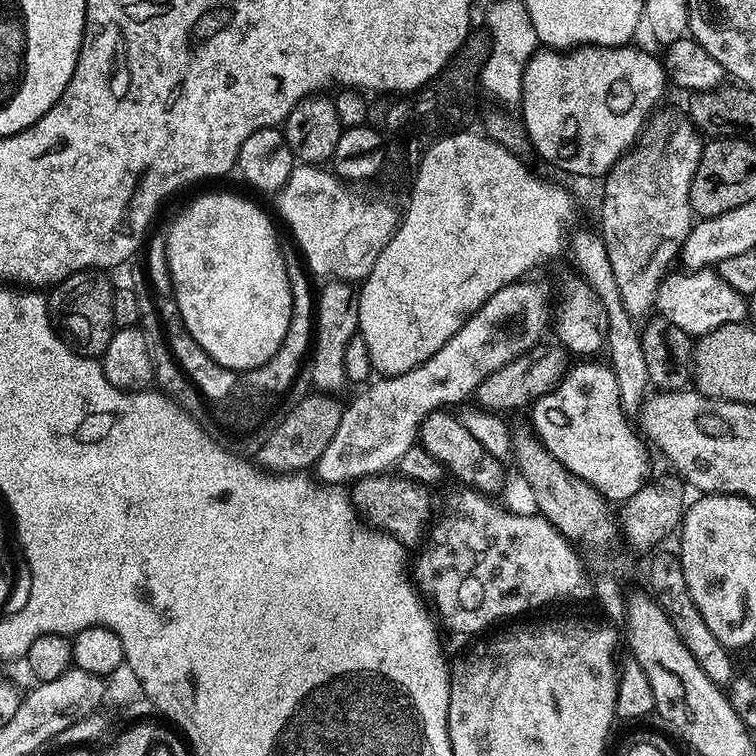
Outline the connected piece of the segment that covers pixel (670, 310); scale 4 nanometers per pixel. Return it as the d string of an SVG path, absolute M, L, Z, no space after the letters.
M711 267L700 268L696 271L676 271L669 271L660 284L658 312L663 319L674 322L674 326L678 326L683 332L687 332L693 338L704 336L710 330L718 330L718 326L743 324L749 319L748 300L741 292L734 290L734 286L730 286L727 282L722 282L719 271L713 270Z

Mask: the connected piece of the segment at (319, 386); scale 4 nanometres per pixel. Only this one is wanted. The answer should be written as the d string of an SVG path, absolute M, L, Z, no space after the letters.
M329 279L324 289L319 289L314 300L314 343L310 349L310 371L313 389L324 394L340 394L346 388L346 342L357 335L358 302L360 293L355 283Z

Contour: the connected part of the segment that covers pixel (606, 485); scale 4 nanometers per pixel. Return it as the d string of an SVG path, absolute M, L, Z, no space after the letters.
M576 362L567 369L560 383L546 395L535 400L530 408L532 413L531 431L536 437L578 478L582 478L590 486L594 486L609 502L623 502L630 499L638 490L649 483L648 452L644 449L645 441L638 435L637 429L630 425L630 417L622 410L622 402L618 398L618 382L614 378L611 367L607 363Z

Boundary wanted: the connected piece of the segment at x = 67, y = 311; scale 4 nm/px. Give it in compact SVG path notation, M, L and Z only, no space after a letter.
M104 270L75 272L47 293L48 315L52 318L52 327L83 356L103 357L114 331L112 323L114 284L108 281L108 276L109 273Z

